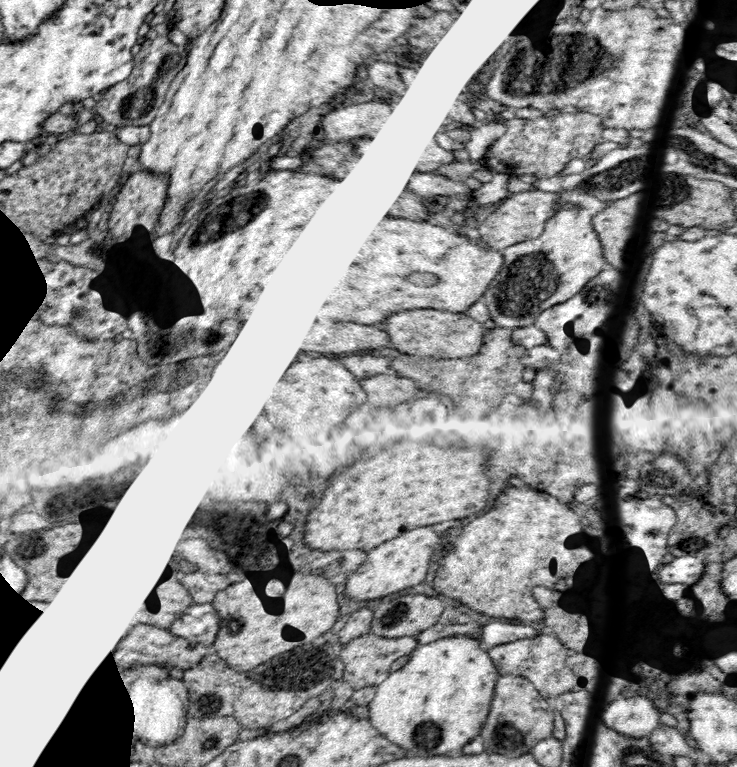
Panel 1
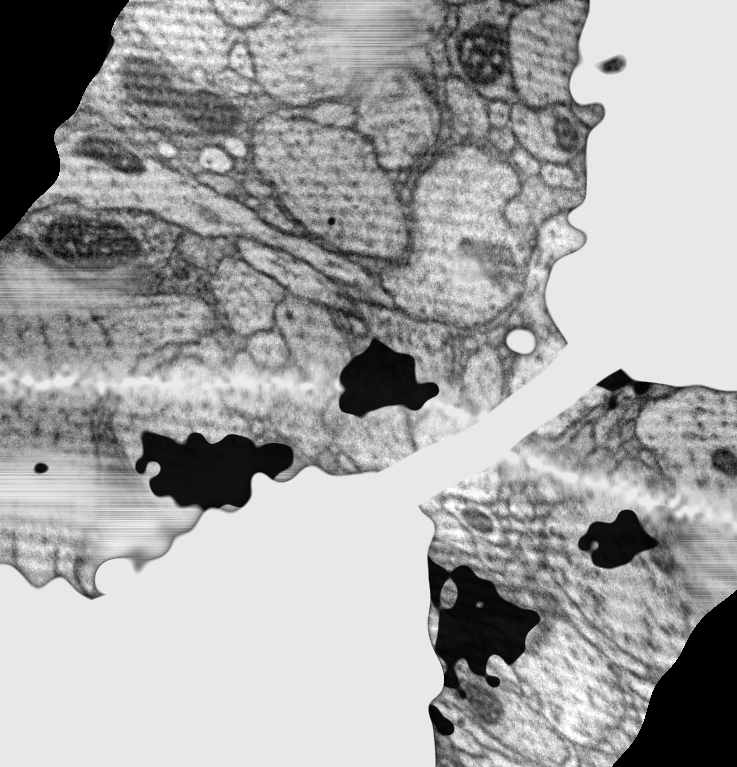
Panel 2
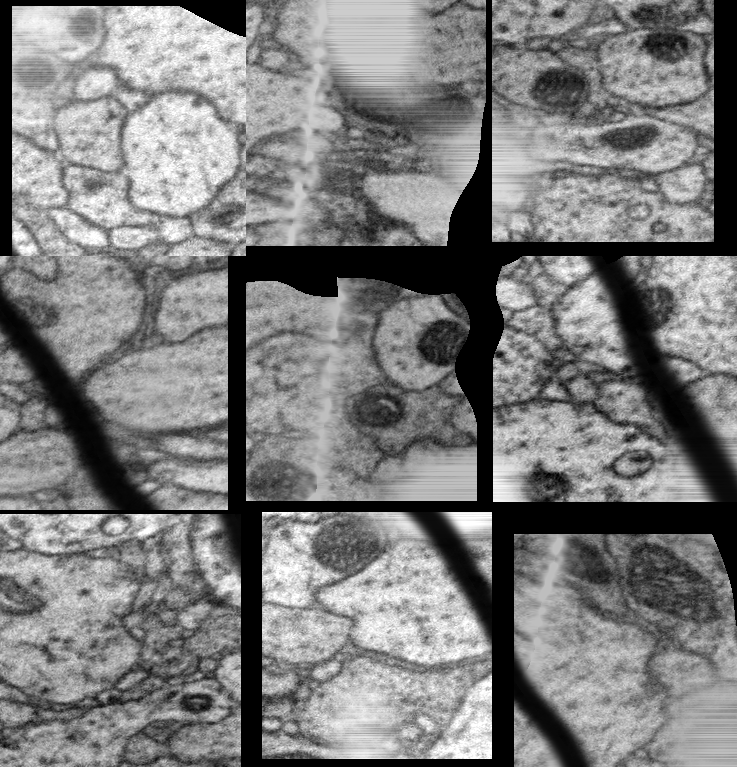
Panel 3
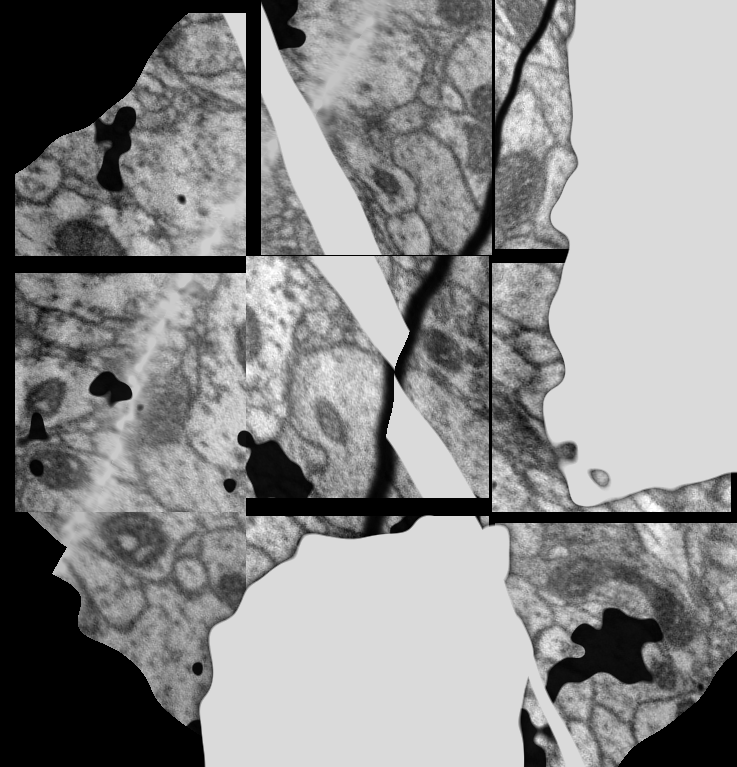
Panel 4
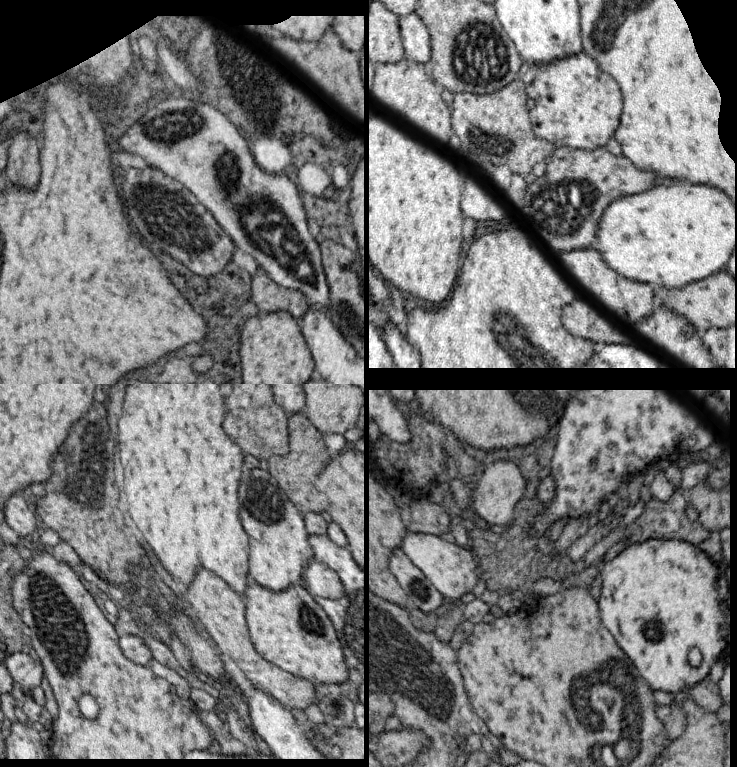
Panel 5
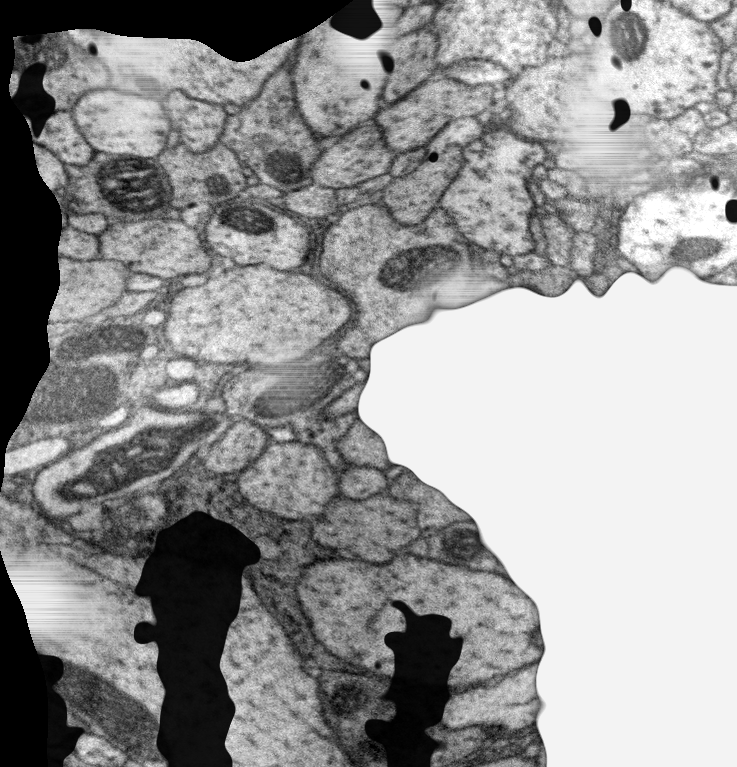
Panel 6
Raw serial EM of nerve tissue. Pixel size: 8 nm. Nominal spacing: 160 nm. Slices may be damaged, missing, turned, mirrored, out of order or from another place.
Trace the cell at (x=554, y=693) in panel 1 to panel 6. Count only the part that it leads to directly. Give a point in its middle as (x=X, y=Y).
(x=357, y=158)

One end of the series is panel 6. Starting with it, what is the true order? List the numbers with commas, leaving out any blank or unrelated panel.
6, 5, 2, 3, 4, 1

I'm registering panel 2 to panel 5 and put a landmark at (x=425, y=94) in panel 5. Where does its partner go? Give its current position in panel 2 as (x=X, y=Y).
(x=298, y=21)

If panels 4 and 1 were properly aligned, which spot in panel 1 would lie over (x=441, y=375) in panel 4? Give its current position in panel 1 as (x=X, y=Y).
(x=444, y=456)

